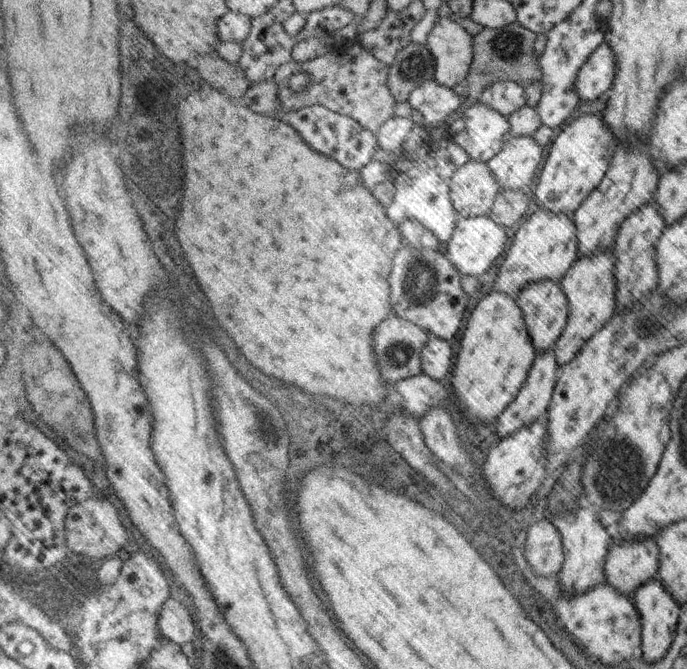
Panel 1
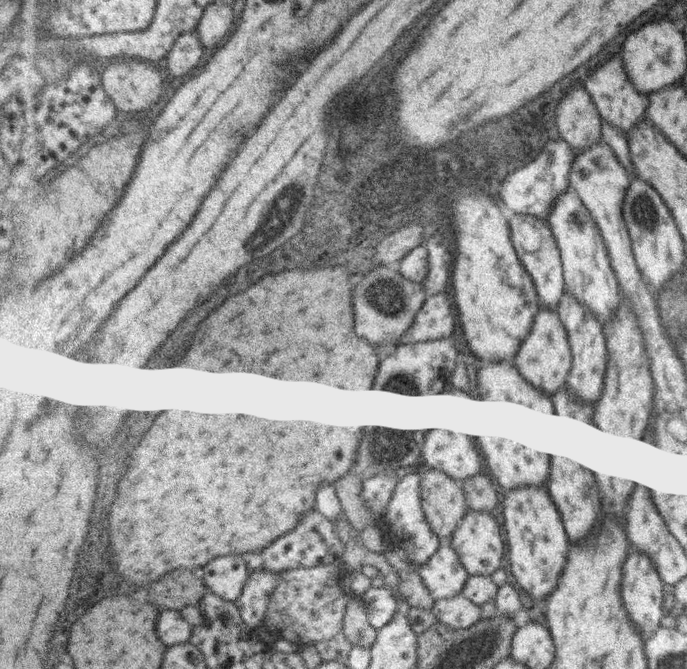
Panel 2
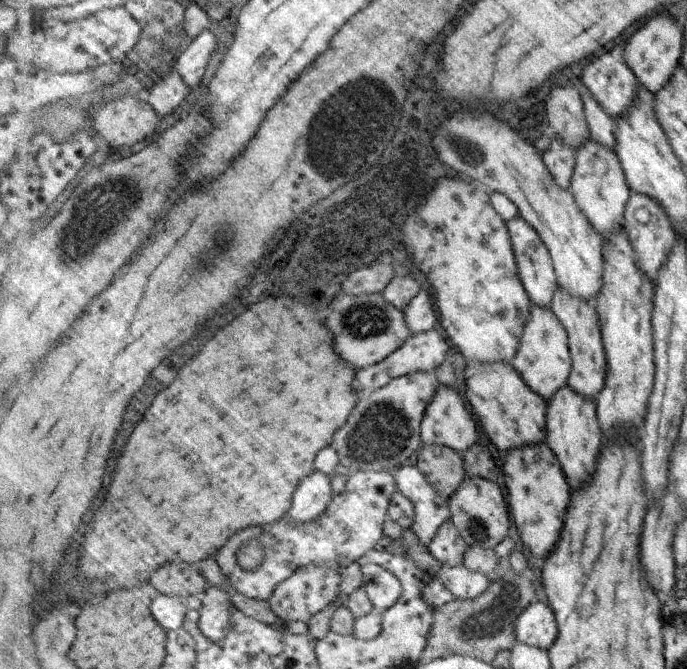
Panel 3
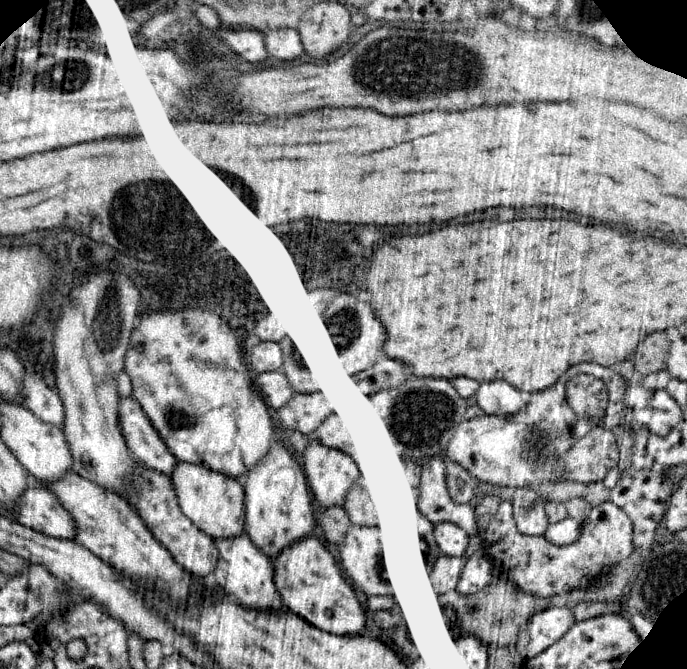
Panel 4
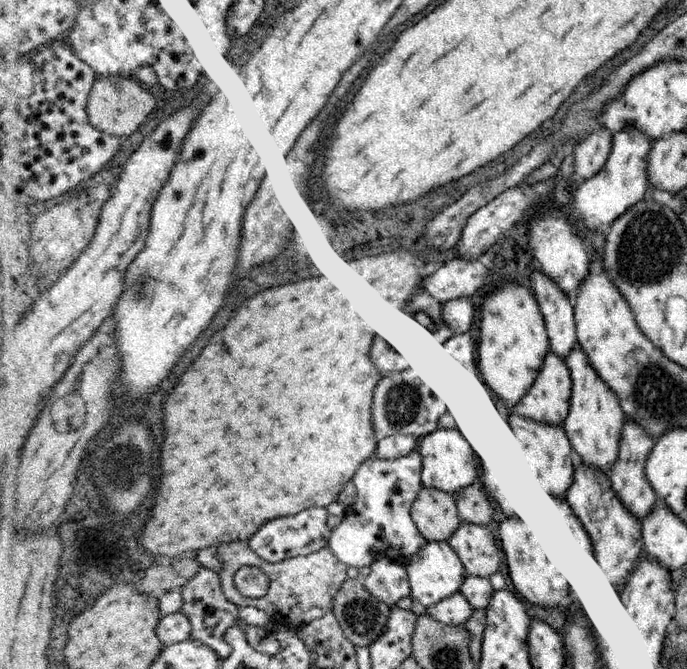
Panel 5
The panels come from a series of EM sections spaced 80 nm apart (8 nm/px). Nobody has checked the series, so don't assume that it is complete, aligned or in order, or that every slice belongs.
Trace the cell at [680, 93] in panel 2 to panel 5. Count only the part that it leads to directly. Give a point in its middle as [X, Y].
[675, 160]

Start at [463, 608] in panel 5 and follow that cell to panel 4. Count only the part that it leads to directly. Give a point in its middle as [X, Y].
[477, 575]

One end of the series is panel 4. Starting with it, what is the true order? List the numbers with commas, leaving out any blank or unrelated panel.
4, 3, 2, 1, 5

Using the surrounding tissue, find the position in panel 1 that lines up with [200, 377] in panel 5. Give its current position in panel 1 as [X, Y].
[218, 278]

